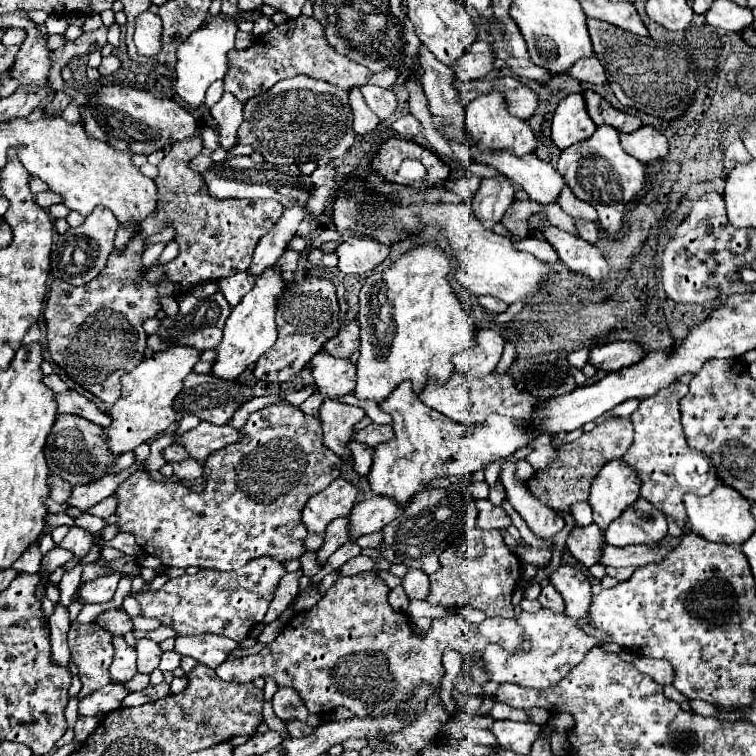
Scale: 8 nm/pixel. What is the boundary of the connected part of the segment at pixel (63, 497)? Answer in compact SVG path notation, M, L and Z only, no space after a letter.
M50 477L50 485L52 485L52 499L56 503L68 503L72 495L72 485L62 481L60 477Z

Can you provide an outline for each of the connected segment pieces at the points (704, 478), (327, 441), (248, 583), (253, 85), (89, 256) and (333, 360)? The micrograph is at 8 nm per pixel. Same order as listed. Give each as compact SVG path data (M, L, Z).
M674 381L668 387L660 389L656 395L642 399L640 407L630 415L630 421L634 423L634 431L636 431L634 443L622 457L622 461L630 463L630 467L638 473L642 481L640 497L654 503L658 509L664 509L664 513L674 517L680 527L686 527L686 513L682 509L684 493L706 495L718 483L710 459L704 453L690 449L686 445L686 437L680 425L680 409L678 409L678 401L686 393L688 393L688 385Z
M326 397L320 407L320 423L324 431L324 445L336 455L350 459L346 443L352 439L354 423L362 421L366 411L358 405L340 401L340 397Z
M258 557L248 561L242 569L200 569L196 575L170 579L160 591L146 591L134 597L140 603L144 617L158 619L162 625L172 627L178 637L216 633L240 643L250 635L252 627L264 621L278 583L286 573L284 563L274 561L272 557Z
M300 15L298 19L290 19L282 25L276 25L270 33L258 37L252 43L252 47L244 51L232 49L228 61L230 61L230 67L224 77L224 91L230 91L242 103L246 103L258 93L268 91L280 79L294 77L294 75L310 75L314 79L332 83L340 89L352 89L352 87L364 87L364 85L378 85L378 87L390 89L398 79L398 71L394 69L372 73L364 65L358 65L356 61L350 61L348 57L334 53L334 49L330 49L330 45L322 37L322 25L318 25L314 17L306 17L306 15Z
M98 205L80 227L76 229L68 229L64 235L58 237L56 245L76 245L76 247L56 247L52 251L52 275L68 281L72 285L86 285L90 279L94 279L108 261L108 255L114 249L114 237L116 237L116 229L118 229L118 219L114 217L114 213L110 213L110 209Z
M318 351L312 357L312 375L322 395L346 395L356 387L356 365L350 359Z

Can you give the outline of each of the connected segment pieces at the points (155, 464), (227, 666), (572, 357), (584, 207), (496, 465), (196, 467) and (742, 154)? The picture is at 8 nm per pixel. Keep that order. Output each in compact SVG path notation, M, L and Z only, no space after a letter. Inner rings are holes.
M163 434L151 444L150 454L146 459L146 471L159 471L159 469L166 464L162 455L162 450L168 445L171 445L173 440L174 435Z
M376 571L340 577L308 613L290 621L276 641L268 643L258 655L228 657L216 669L216 675L222 681L236 683L270 677L278 687L294 687L310 713L322 715L336 707L348 707L354 715L364 717L366 713L390 713L422 681L438 689L444 677L442 653L446 649L476 659L478 663L470 669L470 675L482 685L482 673L478 673L482 649L490 641L516 649L522 637L522 629L518 629L514 619L486 617L480 625L474 625L460 613L434 619L432 629L424 637L414 635L406 615L390 607L388 591ZM306 619L308 627L302 623Z
M588 347L586 349L578 349L578 351L574 351L574 353L568 353L568 363L570 365L574 365L574 367L578 367L578 369L582 369L584 365L586 365L586 361L588 361Z
M568 185L562 187L562 193L560 193L560 197L558 197L558 205L560 205L568 215L572 215L572 217L578 217L578 219L584 219L584 221L594 221L594 223L596 223L596 219L598 219L596 211L594 211L588 203L580 201L580 199L572 193L572 189L570 189Z
M504 459L490 463L485 469L485 480L489 486L493 486L499 478L500 468L504 463Z
M186 459L186 461L170 461L172 469L174 469L174 477L184 479L194 483L196 479L202 477L202 465L194 459Z
M734 141L734 143L726 149L724 167L726 167L726 171L730 171L730 169L734 169L734 165L746 163L746 161L750 161L750 159L752 159L752 157L746 153L746 147L742 145L742 141Z

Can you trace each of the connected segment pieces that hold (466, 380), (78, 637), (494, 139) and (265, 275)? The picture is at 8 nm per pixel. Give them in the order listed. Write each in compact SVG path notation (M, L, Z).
M454 373L444 385L438 385L438 381L430 379L424 391L420 393L420 399L430 405L432 409L444 413L446 417L462 423L462 425L482 425L490 415L510 415L516 419L532 417L536 407L542 399L534 397L526 387L518 391L518 383L510 373L490 373L486 377L474 377L464 373Z
M74 621L70 625L68 645L82 681L78 699L84 699L86 695L112 681L108 675L108 667L114 655L110 639L112 635L94 623Z
M490 91L476 97L465 107L465 127L470 139L482 149L514 149L516 155L526 155L536 149L536 137L526 119L512 115L506 107L506 99L500 91Z
M278 265L266 267L256 277L254 289L242 297L242 301L234 307L232 315L226 321L224 339L218 345L218 357L216 357L212 375L222 377L222 379L238 379L238 375L248 365L256 363L258 357L262 357L262 353L274 345L274 341L276 341L276 301L284 291L286 291L286 281L284 281Z

